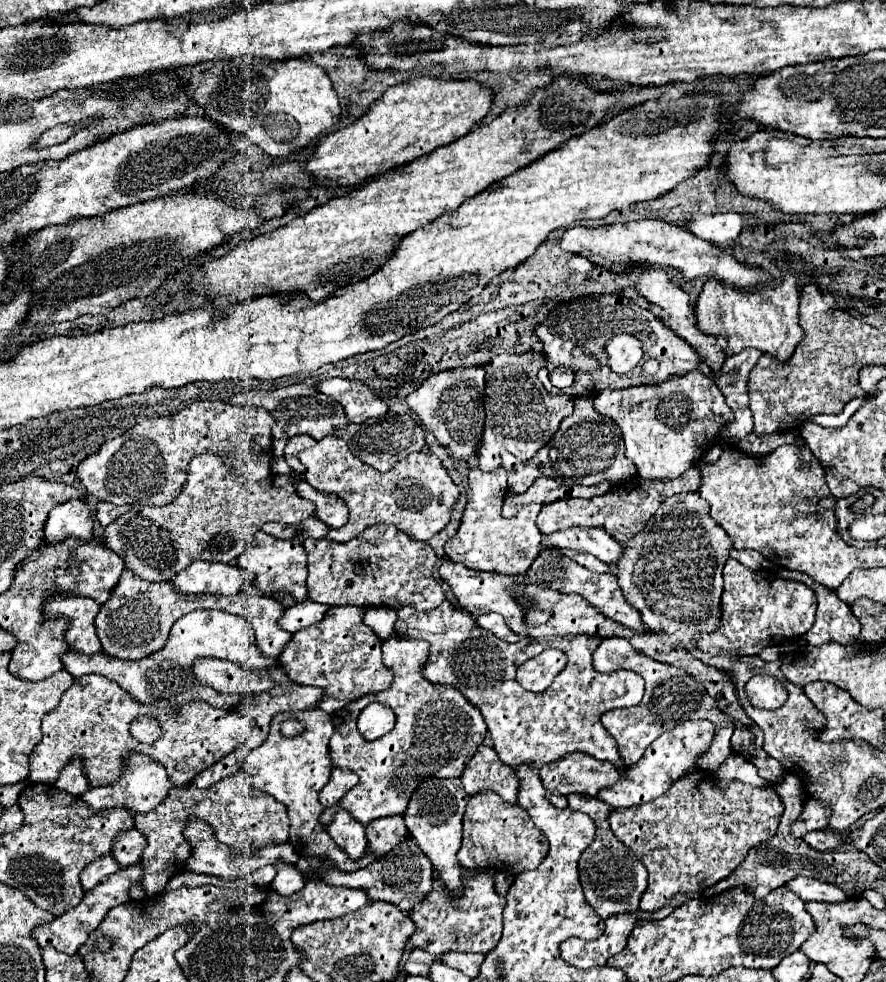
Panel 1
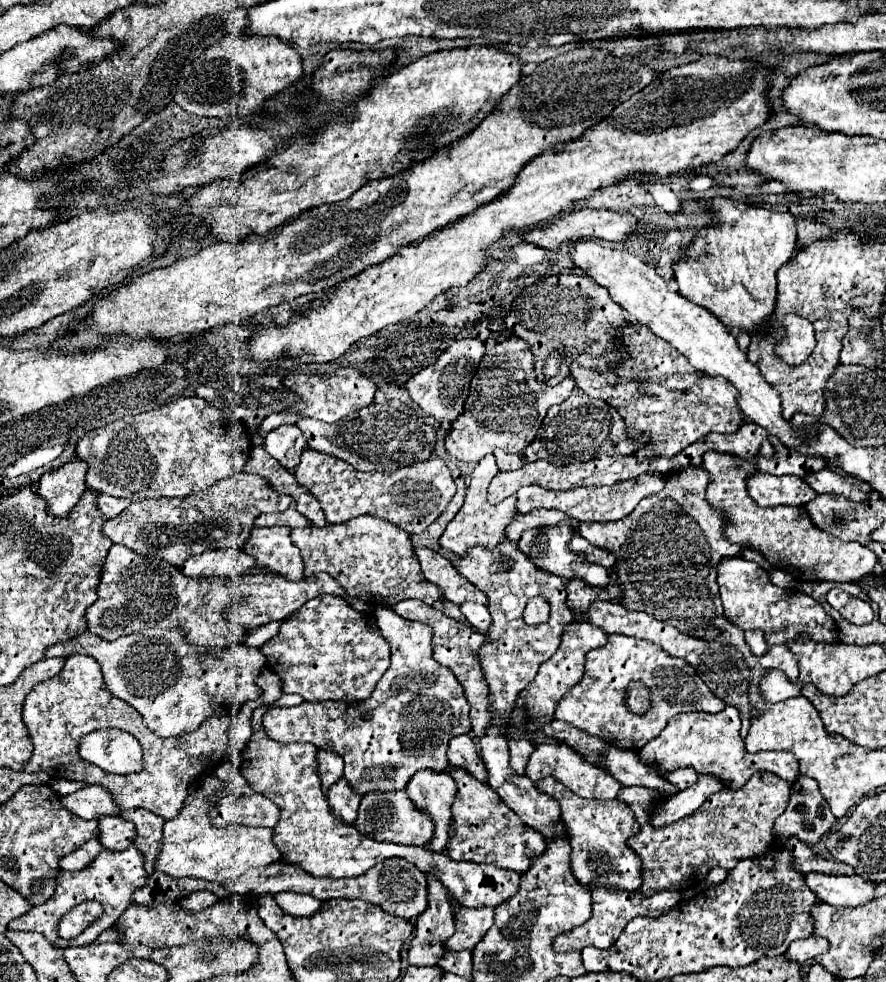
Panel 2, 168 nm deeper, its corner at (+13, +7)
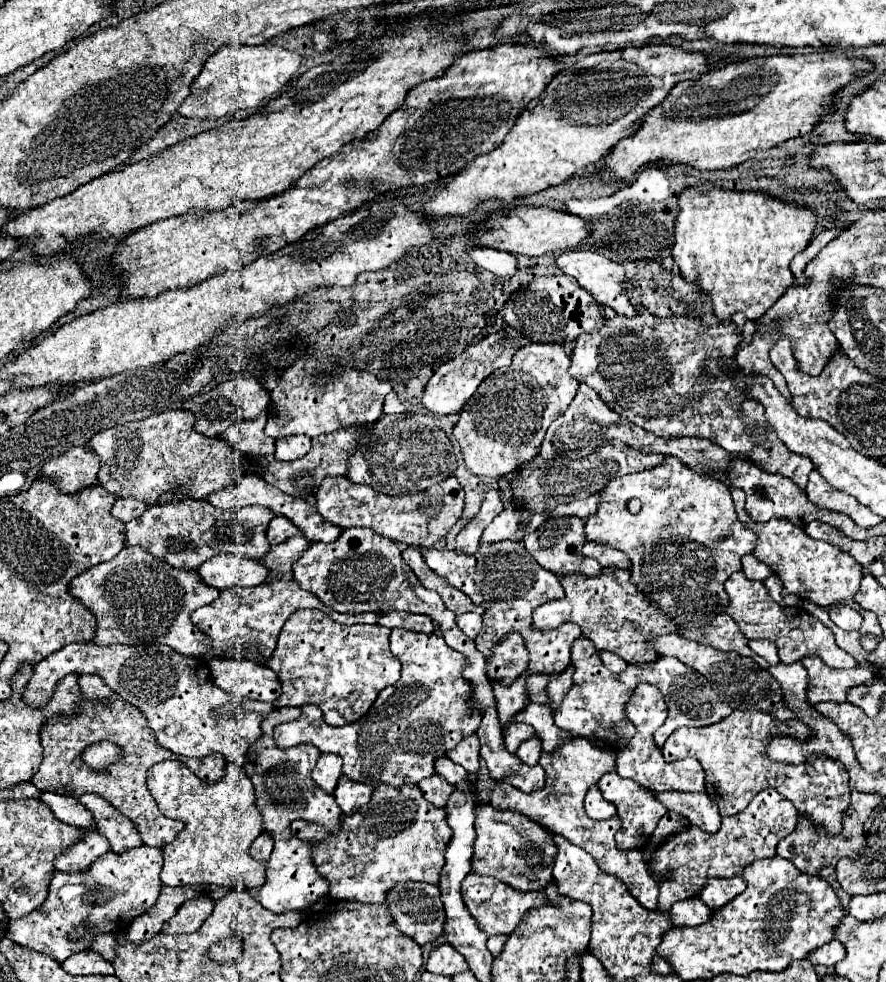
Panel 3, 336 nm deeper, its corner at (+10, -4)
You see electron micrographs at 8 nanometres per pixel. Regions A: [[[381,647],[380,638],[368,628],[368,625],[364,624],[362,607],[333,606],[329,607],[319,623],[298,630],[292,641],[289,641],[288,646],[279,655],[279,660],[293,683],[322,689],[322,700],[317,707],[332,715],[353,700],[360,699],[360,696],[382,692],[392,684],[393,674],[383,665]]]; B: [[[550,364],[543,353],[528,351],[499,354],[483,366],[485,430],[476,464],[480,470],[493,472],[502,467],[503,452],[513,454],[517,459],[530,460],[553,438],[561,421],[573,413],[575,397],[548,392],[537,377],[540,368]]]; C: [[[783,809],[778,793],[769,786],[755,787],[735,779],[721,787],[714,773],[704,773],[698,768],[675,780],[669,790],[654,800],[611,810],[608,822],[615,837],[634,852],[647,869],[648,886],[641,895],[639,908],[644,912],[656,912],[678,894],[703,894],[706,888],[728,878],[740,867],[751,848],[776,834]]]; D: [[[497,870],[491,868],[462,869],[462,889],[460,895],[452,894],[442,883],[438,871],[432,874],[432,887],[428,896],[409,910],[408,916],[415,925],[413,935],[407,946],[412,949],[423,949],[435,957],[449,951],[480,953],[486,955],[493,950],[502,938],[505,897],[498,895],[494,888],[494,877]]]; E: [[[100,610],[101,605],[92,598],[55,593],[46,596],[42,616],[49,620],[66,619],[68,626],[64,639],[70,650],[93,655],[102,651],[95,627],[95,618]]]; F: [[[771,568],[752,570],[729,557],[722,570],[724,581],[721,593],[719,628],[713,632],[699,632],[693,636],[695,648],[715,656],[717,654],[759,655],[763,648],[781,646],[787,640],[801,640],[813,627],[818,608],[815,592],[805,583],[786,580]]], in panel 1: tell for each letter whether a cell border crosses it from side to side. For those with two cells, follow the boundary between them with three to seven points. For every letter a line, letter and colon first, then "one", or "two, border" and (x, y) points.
A: one
B: one
C: one
D: one
E: one
F: one

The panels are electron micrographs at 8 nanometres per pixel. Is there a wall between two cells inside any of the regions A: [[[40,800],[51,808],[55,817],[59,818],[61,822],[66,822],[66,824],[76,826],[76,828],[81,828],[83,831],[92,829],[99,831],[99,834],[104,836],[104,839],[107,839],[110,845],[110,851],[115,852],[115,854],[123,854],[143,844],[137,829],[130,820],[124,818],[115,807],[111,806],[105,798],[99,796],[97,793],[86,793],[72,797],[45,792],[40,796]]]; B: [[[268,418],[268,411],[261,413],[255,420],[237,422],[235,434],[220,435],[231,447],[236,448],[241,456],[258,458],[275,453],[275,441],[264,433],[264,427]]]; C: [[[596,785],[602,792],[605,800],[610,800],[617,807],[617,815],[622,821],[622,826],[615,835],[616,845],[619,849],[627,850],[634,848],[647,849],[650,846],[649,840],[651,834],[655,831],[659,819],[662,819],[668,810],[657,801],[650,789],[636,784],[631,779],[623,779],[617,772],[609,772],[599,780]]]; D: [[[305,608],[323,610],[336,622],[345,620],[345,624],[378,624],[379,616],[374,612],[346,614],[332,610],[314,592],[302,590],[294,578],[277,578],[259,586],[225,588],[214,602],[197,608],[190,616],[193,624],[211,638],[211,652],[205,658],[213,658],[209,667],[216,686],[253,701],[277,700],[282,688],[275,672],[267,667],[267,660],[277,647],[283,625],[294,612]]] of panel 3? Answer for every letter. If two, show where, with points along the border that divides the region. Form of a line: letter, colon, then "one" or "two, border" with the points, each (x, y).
A: two, border (76, 797), (92, 813), (96, 828)
B: one
C: one
D: two, border (212, 657), (247, 657), (257, 663), (266, 665)

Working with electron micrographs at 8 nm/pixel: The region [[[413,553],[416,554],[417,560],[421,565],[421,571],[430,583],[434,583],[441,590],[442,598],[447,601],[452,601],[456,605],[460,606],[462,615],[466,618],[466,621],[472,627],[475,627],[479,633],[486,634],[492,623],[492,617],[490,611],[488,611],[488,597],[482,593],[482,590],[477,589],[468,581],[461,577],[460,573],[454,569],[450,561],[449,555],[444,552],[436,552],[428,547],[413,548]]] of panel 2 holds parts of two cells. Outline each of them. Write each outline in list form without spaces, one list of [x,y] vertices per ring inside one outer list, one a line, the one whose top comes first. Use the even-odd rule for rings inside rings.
[[[428,547],[413,548],[413,553],[421,565],[424,578],[437,585],[442,598],[456,605],[466,602],[488,604],[488,597],[482,593],[482,590],[474,587],[454,569],[449,555],[442,551],[437,553]]]
[[[466,602],[459,606],[466,621],[468,621],[472,627],[475,627],[479,633],[486,634],[492,623],[492,617],[490,616],[487,605]]]

